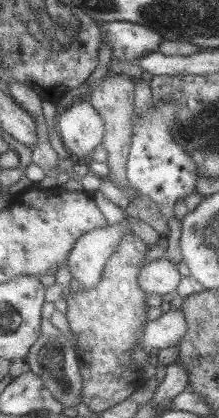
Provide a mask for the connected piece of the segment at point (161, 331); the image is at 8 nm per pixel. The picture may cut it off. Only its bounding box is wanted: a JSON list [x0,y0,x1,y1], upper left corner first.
[140,308,189,352]

